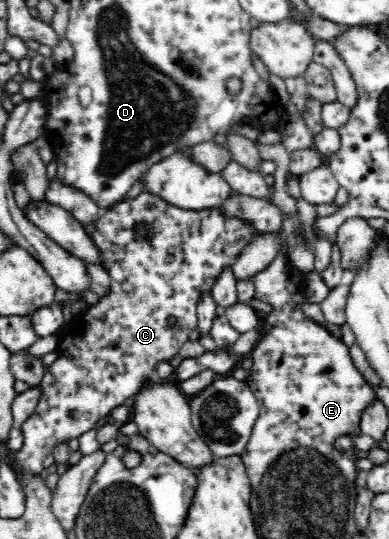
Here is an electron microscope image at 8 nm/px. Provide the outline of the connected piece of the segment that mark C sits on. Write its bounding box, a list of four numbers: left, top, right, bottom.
[16,191,269,475]

